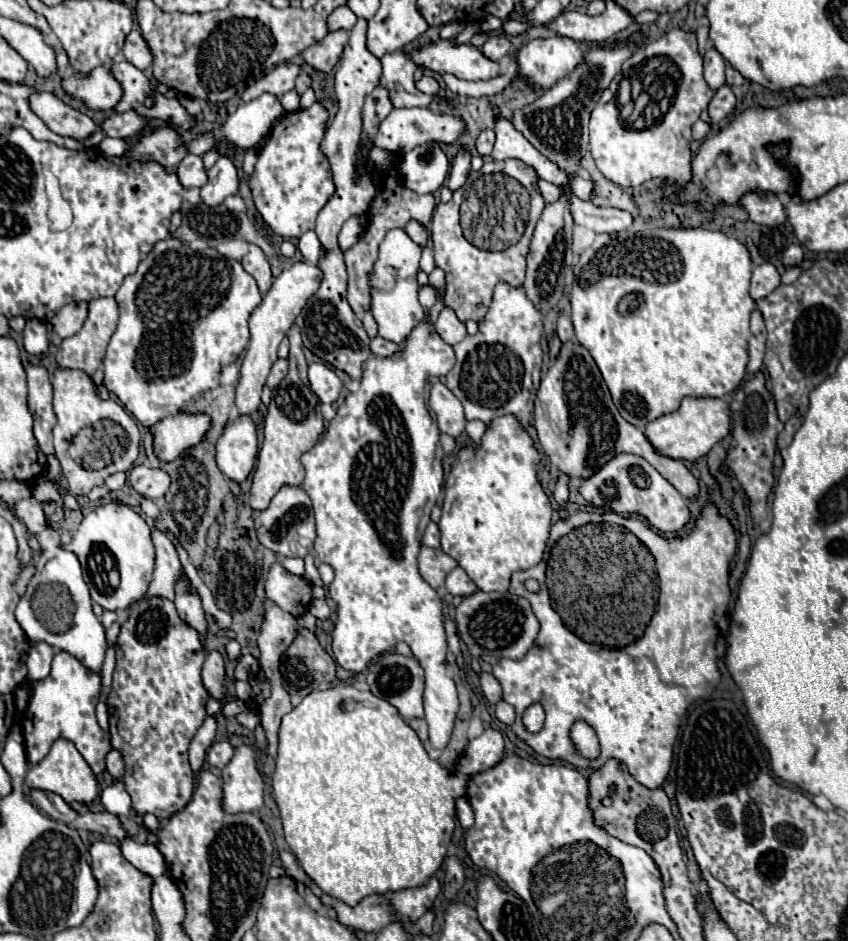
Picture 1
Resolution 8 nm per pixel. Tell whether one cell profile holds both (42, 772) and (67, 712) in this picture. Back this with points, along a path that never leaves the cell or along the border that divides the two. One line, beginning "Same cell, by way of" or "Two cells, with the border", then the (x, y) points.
Two cells, with the border (30, 765), (36, 765), (39, 761), (42, 761), (51, 750), (51, 745), (60, 738), (72, 741), (77, 751), (81, 753), (83, 759), (89, 764)

